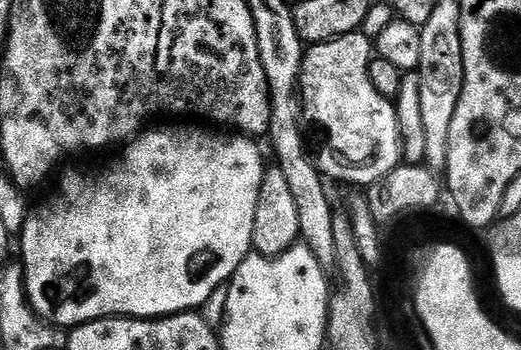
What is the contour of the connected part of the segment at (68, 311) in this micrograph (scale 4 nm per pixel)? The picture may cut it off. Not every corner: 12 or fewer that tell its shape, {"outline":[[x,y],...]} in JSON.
{"outline":[[143,130],[22,226],[55,327],[201,308],[251,254],[253,138]]}

